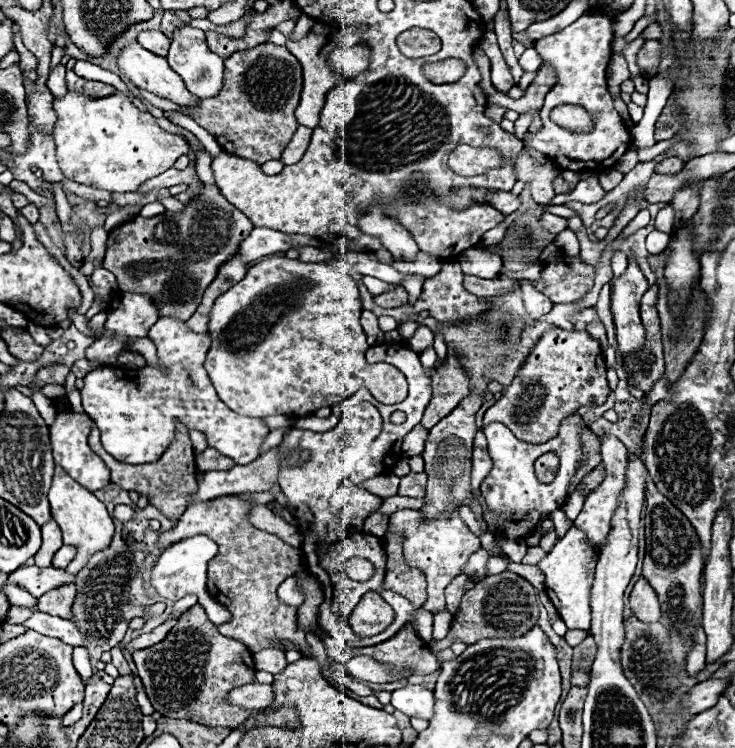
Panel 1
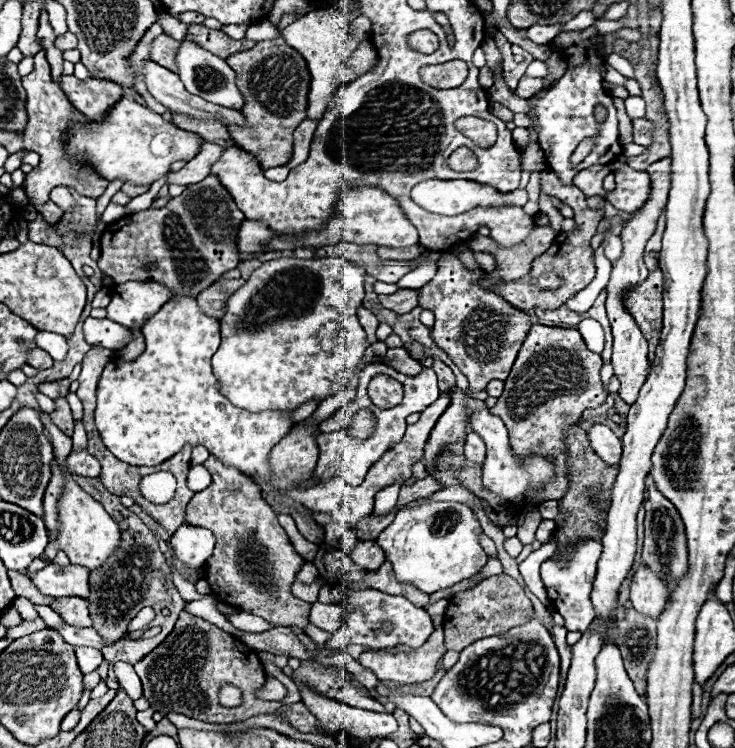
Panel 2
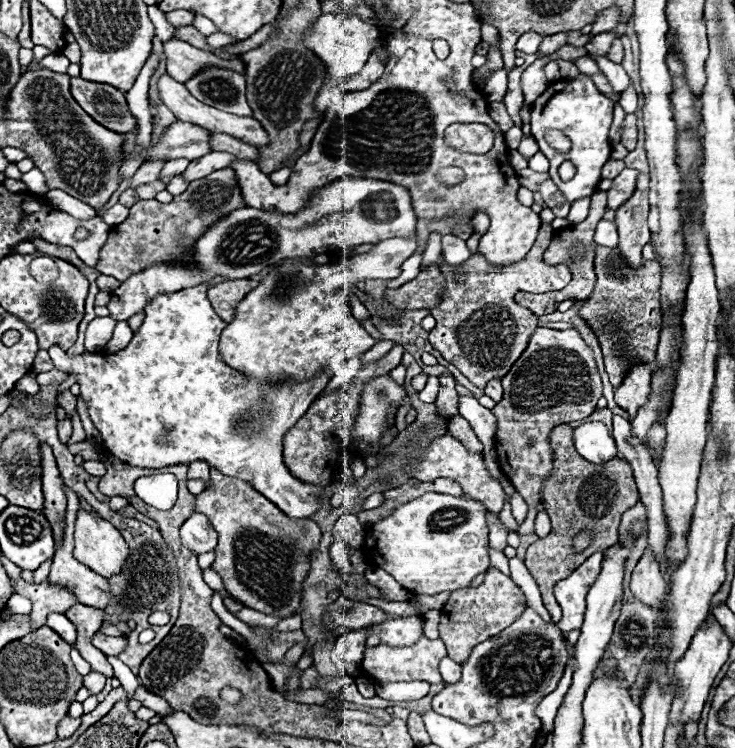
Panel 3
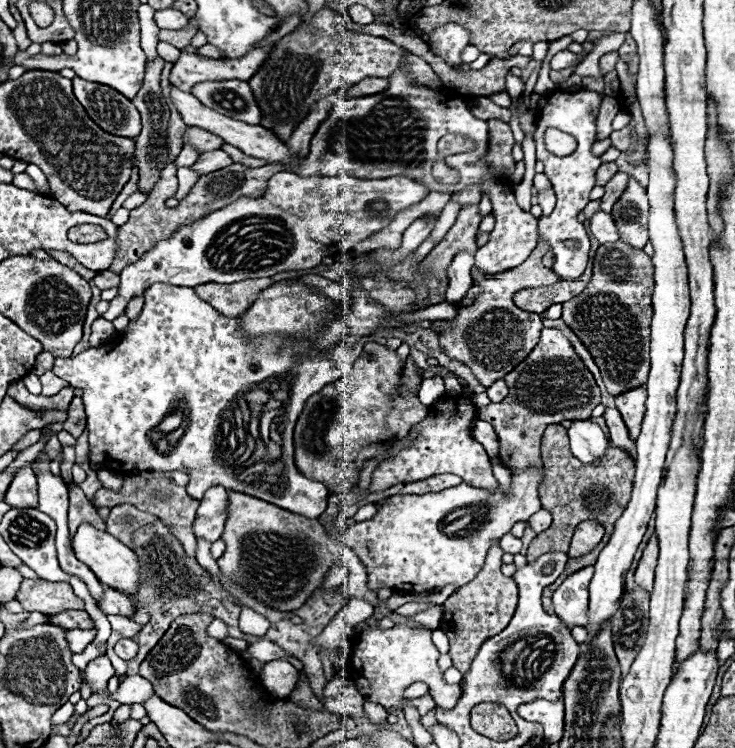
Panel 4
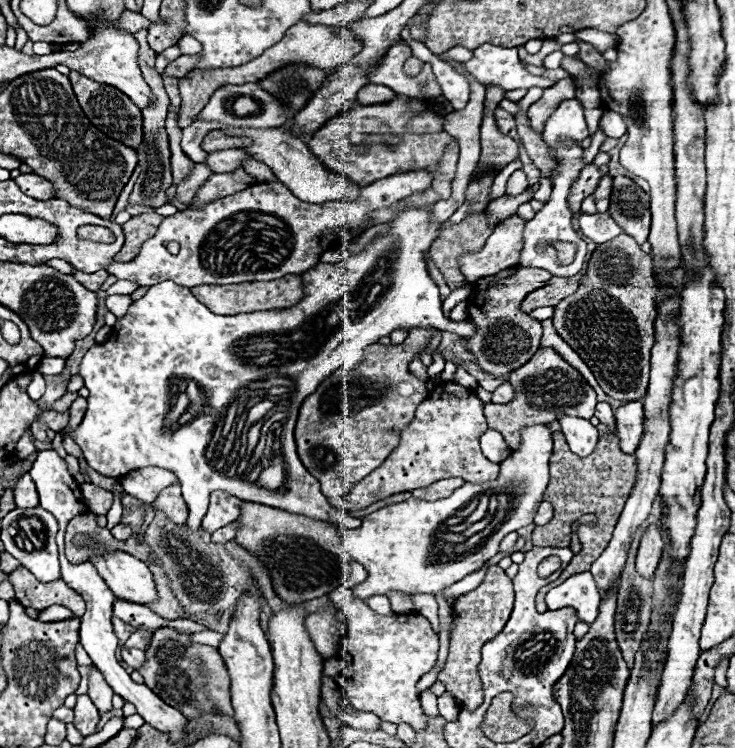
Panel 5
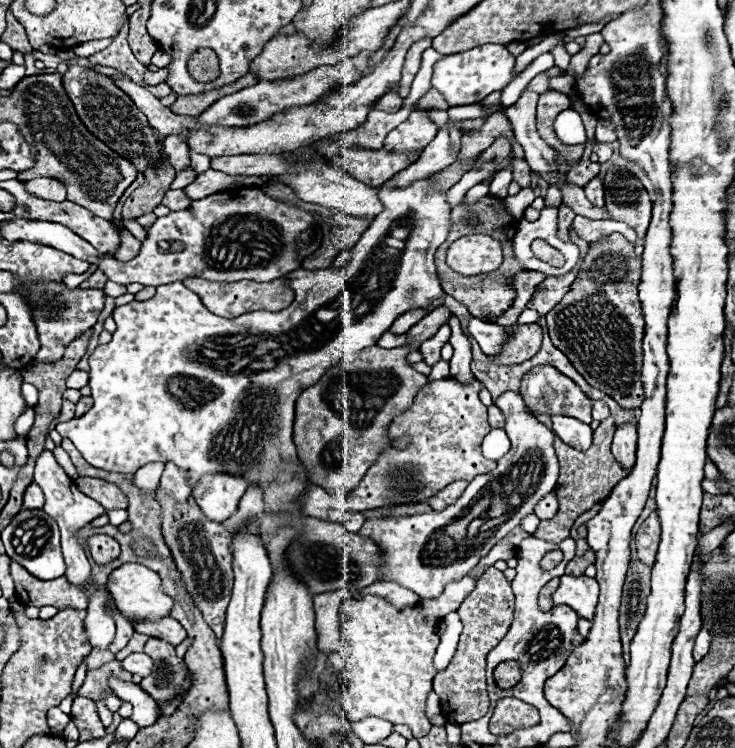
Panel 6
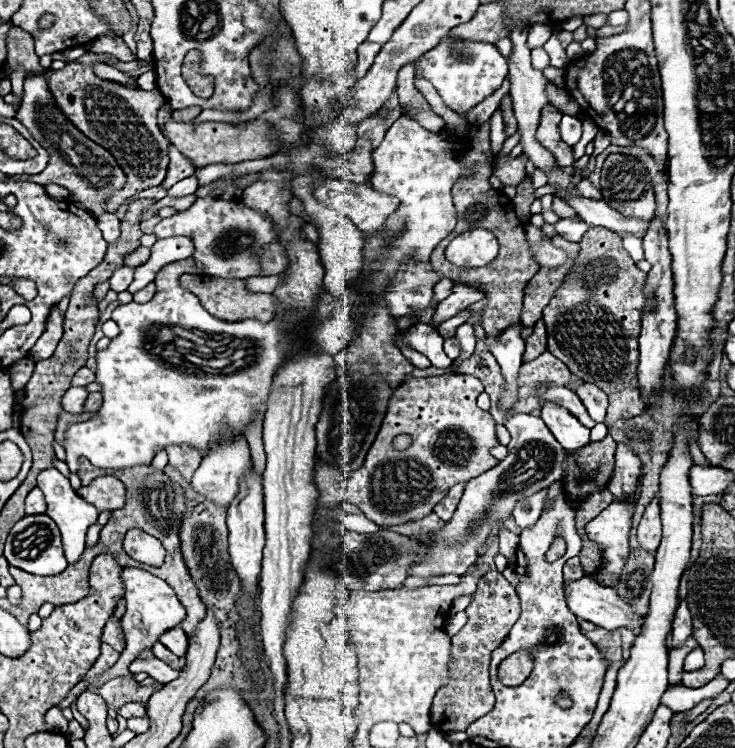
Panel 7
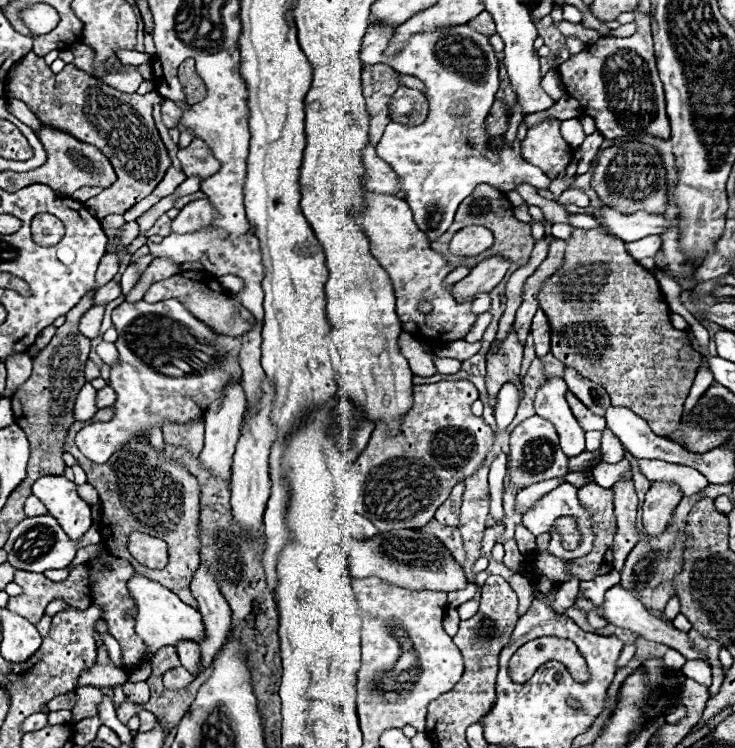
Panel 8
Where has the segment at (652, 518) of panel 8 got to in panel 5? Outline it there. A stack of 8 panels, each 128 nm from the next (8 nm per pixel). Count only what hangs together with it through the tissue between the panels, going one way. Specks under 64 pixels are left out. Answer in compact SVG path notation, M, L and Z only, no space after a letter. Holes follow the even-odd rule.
M650 524L642 534L638 554L636 554L636 570L644 578L654 578L656 566L660 564L662 558L662 550L664 550L664 540L662 540L660 526Z

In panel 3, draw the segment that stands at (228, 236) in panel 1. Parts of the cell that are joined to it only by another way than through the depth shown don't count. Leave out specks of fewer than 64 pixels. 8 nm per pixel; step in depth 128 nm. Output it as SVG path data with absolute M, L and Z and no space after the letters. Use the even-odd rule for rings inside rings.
M230 168L190 182L188 190L176 196L170 204L160 204L158 200L140 200L130 208L130 216L122 224L112 228L104 248L100 250L96 270L100 274L124 280L130 274L140 272L152 264L186 256L188 246L194 244L208 230L210 222L220 220L240 206L244 206L244 198L236 174Z

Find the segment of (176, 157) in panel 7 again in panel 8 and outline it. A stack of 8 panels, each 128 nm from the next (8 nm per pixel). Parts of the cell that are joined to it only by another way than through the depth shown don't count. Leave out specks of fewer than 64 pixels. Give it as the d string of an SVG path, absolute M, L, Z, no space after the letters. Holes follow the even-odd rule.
M168 168L168 172L166 172L166 176L164 176L164 180L156 186L156 190L152 192L154 196L158 196L158 198L164 198L164 196L170 196L182 182L186 180L186 176L184 176L184 172L182 170L176 170L176 168Z

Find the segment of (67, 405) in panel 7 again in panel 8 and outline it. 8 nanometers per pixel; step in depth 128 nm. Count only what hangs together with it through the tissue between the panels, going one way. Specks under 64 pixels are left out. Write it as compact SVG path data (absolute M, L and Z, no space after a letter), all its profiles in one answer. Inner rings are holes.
M89 382L78 392L78 398L76 398L76 418L78 420L90 420L92 414L98 410L96 392L97 390Z

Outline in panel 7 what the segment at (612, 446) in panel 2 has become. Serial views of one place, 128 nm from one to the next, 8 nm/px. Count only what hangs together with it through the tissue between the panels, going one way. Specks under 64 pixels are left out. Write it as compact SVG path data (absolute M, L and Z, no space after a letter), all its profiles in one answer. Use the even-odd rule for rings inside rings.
M554 402L542 404L540 418L546 422L546 426L552 430L552 434L566 452L580 450L590 442L590 430L582 426L566 408Z

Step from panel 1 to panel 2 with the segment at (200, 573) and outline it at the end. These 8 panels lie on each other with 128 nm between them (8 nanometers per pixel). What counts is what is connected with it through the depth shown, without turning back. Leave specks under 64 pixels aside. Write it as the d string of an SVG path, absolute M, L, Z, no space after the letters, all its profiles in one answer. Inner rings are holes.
M180 526L170 538L170 544L182 562L186 562L192 570L198 570L198 566L212 556L216 536L212 530L204 530L200 526ZM246 612L225 615L225 617L236 629L244 632L252 632L252 634L262 634L262 632L274 628L270 622L266 622L266 620L262 620L262 618L258 618L258 616Z

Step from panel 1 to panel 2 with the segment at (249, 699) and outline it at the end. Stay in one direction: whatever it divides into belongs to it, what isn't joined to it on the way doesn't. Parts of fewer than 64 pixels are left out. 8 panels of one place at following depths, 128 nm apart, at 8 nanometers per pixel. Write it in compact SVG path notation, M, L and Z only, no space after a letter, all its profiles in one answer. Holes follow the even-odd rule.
M268 678L268 682L256 692L256 696L262 700L284 700L286 694L288 694L286 686L276 678ZM226 686L220 693L220 699L225 707L236 707L242 703L242 692L233 686Z

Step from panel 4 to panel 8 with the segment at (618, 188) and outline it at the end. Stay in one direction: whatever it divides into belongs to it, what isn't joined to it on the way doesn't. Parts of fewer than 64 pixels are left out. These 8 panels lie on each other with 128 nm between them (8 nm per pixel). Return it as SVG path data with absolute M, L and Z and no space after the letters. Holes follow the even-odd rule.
M566 190L566 192L562 192L562 196L560 196L556 202L562 204L562 206L566 206L566 204L576 204L576 206L582 206L582 208L586 208L586 206L590 204L588 196L586 196L582 190Z

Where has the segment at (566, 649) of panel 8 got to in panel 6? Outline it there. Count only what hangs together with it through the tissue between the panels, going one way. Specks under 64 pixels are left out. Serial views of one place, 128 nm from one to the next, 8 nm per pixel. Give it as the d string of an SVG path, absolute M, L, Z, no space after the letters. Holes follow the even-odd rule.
M506 660L502 662L496 670L494 670L494 678L496 678L496 684L502 686L502 688L510 688L510 686L516 686L522 678L522 672L520 672L520 662L516 660Z

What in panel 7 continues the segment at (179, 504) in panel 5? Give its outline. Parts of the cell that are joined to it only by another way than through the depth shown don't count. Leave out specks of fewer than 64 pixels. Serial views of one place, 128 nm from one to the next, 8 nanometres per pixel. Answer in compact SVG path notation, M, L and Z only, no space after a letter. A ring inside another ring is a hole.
M168 446L166 452L168 452L168 464L176 466L182 472L182 476L190 480L194 470L200 466L202 452L194 450L192 446Z

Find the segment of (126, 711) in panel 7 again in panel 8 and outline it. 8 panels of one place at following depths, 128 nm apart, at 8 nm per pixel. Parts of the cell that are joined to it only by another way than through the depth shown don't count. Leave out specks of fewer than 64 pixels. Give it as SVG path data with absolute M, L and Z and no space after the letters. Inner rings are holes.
M148 710L138 712L138 718L140 718L140 728L138 728L138 732L148 732L148 730L152 730L152 728L156 726L156 722L158 722L158 718L156 718L152 712L148 712Z

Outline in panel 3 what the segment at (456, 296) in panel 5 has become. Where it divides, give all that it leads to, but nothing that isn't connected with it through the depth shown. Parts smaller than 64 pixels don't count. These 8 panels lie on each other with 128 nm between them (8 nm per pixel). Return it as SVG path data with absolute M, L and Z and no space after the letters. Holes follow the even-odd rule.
M446 234L442 238L442 250L444 250L444 262L454 268L460 268L472 256L466 242L454 234Z

